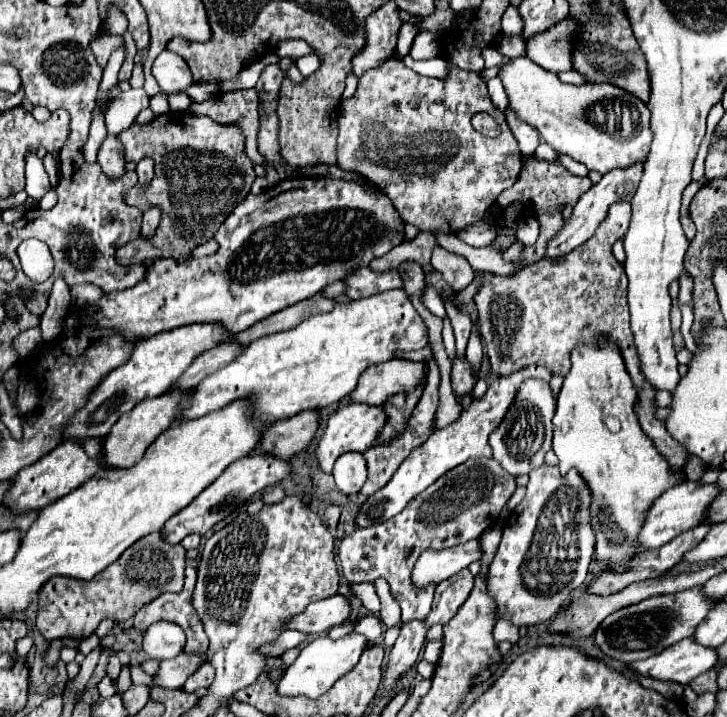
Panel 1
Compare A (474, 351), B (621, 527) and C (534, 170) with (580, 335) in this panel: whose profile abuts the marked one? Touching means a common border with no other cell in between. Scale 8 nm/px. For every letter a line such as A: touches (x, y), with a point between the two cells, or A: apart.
A: touches (480, 336)
B: touches (636, 394)
C: touches (531, 264)

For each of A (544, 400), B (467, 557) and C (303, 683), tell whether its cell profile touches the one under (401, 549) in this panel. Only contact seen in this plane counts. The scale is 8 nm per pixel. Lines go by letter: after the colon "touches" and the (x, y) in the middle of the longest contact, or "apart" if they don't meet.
A: touches (503, 467)
B: touches (436, 550)
C: apart

